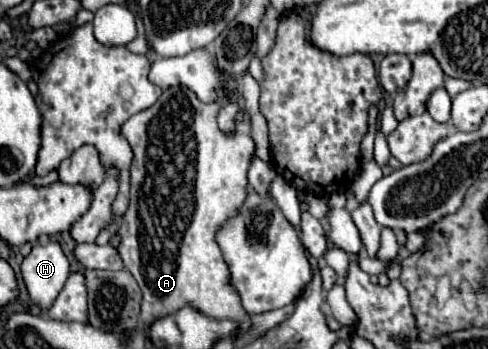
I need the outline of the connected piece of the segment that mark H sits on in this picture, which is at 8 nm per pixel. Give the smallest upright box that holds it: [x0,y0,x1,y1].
[21,240,69,308]

